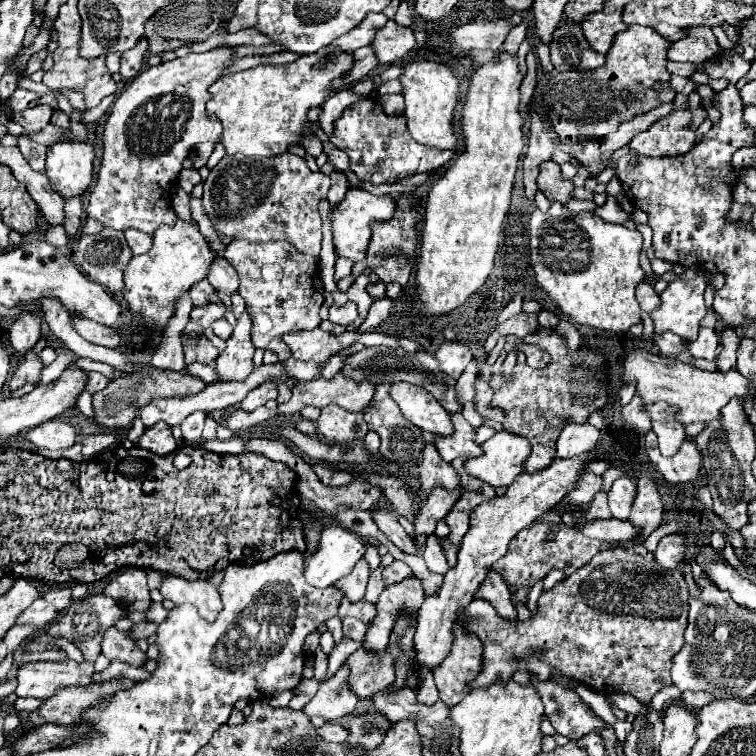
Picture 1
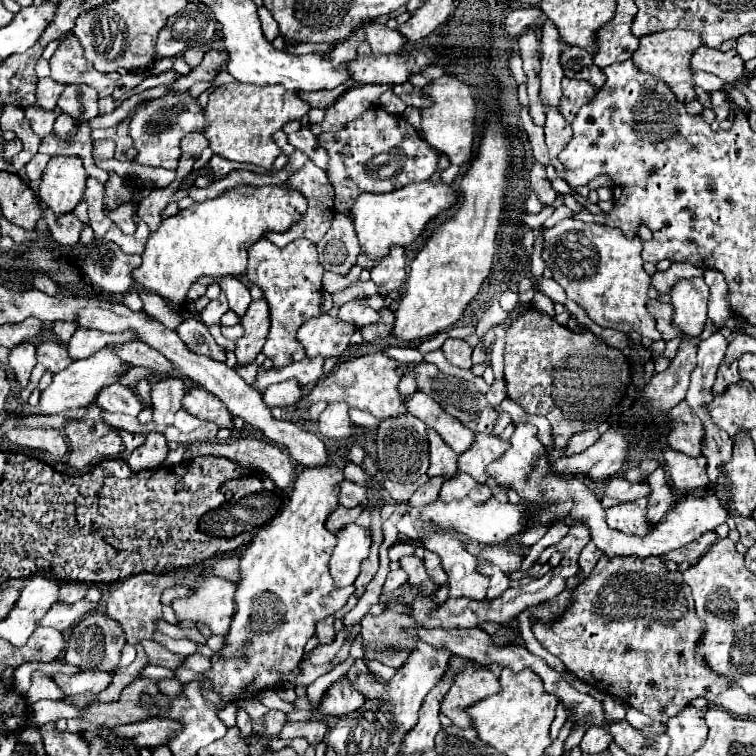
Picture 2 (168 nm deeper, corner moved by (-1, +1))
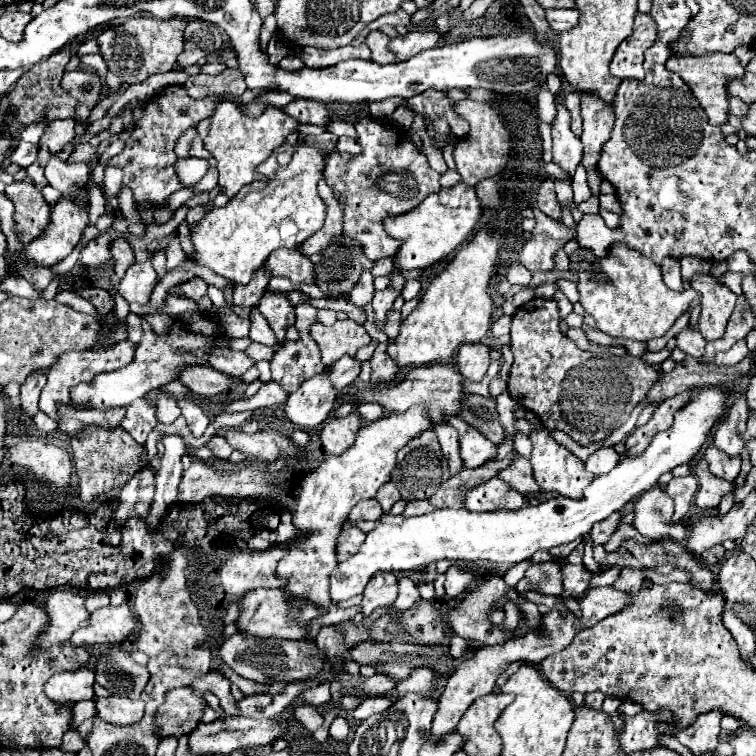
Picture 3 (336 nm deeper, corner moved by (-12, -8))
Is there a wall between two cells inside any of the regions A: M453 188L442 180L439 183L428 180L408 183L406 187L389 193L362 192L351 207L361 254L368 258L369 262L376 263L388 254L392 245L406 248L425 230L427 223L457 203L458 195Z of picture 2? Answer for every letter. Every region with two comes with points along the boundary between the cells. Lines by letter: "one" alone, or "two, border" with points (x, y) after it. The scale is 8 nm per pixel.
A: one

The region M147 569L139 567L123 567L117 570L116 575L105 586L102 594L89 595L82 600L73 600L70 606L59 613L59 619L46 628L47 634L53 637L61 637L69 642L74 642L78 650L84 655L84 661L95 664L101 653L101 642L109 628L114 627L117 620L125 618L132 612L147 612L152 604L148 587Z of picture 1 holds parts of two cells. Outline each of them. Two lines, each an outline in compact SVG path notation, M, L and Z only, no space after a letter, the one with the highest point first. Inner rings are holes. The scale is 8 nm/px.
M123 567L105 586L103 594L112 598L125 612L147 612L152 604L148 587L147 569L139 567Z
M105 594L89 595L82 600L73 600L70 606L59 613L59 619L46 628L47 634L53 637L61 637L69 642L74 642L78 650L84 655L84 661L95 664L98 655L101 653L101 642L109 628L114 627L117 620L125 618L125 612L120 609L112 598Z

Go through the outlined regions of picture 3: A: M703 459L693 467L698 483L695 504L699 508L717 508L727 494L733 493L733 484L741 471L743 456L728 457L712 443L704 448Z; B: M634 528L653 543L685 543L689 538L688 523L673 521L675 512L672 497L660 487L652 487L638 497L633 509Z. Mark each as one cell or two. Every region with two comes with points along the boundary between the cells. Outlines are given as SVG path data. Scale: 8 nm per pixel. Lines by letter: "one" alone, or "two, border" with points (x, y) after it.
A: two, border (703, 458), (710, 470), (717, 476), (732, 483)
B: one

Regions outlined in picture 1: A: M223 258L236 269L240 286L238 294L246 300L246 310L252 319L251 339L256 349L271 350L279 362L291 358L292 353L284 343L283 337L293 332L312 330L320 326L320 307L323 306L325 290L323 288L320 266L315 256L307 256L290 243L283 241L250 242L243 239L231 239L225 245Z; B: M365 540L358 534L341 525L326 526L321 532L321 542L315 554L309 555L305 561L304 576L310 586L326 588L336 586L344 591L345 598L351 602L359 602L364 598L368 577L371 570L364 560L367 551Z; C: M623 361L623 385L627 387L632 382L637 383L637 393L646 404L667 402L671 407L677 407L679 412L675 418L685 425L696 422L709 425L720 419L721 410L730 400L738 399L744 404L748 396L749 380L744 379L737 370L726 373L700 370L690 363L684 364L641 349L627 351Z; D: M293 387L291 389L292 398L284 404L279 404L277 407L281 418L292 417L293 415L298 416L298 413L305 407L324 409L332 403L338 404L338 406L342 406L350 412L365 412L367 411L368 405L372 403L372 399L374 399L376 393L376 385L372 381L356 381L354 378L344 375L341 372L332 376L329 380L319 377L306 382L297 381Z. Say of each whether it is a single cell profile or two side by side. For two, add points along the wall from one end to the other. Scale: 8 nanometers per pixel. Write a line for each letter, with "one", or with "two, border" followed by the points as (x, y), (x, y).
A: one
B: two, border (363, 557), (345, 576), (338, 579), (332, 585)
C: one
D: one

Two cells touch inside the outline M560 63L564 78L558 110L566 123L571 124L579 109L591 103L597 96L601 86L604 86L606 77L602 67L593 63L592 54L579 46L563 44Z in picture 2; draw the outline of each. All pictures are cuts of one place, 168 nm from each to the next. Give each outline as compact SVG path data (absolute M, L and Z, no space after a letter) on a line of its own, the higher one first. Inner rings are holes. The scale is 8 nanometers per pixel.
M563 44L560 63L564 77L575 78L575 80L583 79L598 88L604 86L606 77L602 67L597 67L593 63L593 57L589 51L582 50L579 46Z
M564 77L562 79L562 97L558 110L566 123L571 124L579 109L583 105L591 103L597 96L600 88L586 82L586 80Z

